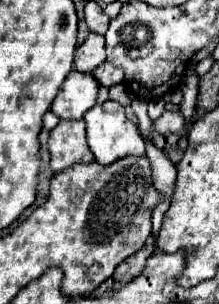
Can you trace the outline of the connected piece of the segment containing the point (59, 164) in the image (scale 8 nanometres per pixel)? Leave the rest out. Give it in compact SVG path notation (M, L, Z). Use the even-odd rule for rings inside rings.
M60 120L48 138L52 172L64 170L78 162L92 162L86 144L86 126L82 120Z

